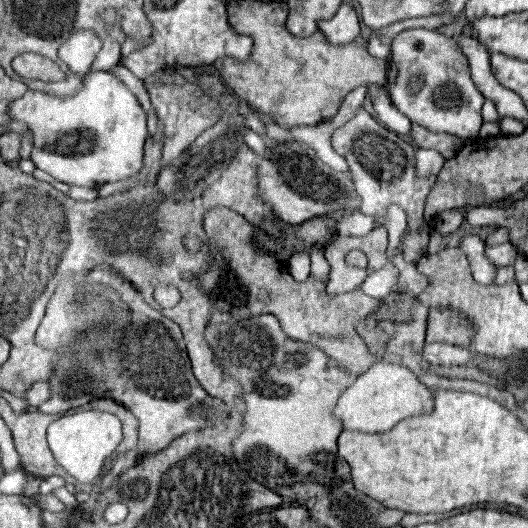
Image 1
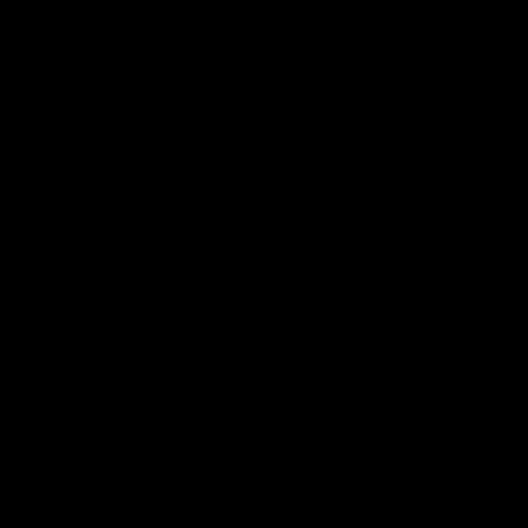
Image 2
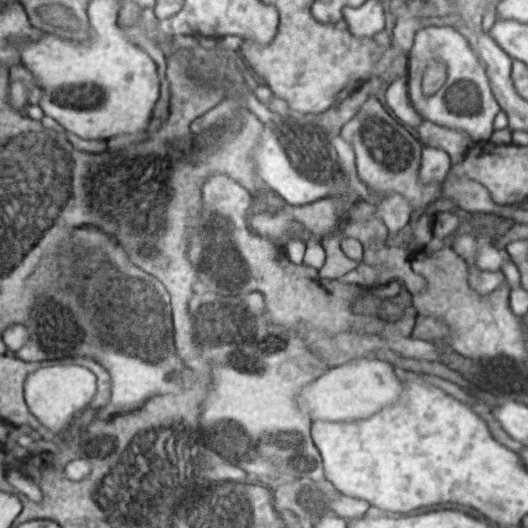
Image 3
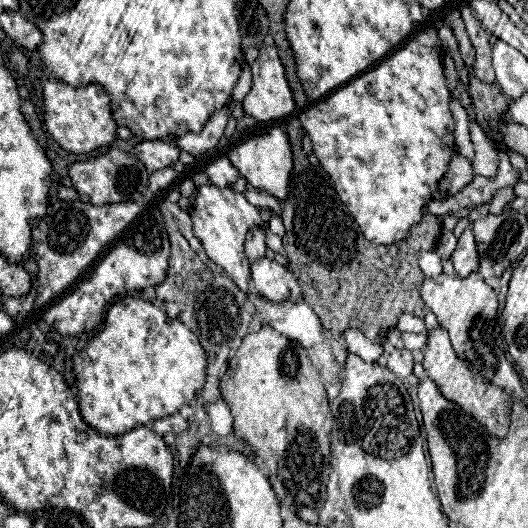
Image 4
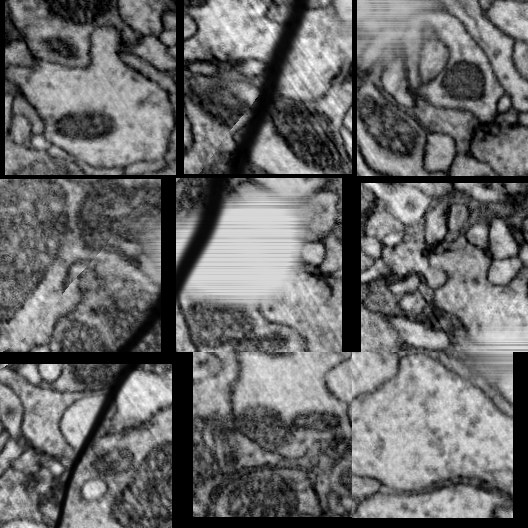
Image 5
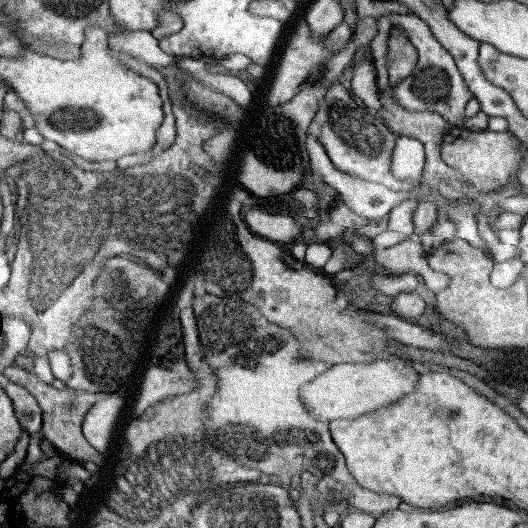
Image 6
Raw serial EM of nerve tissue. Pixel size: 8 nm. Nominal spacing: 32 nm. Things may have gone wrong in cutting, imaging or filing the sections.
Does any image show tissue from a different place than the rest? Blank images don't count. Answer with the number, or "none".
4

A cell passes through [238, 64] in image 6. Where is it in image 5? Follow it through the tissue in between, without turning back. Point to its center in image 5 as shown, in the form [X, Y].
[251, 68]

